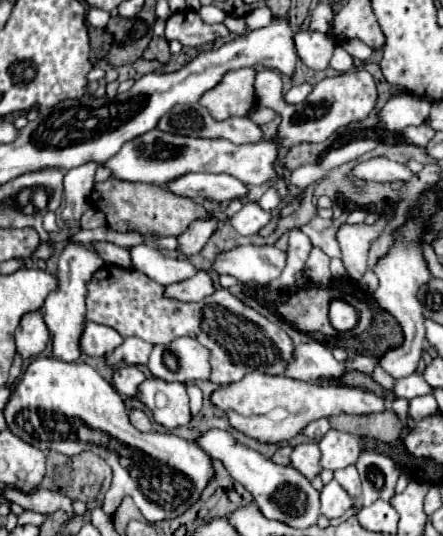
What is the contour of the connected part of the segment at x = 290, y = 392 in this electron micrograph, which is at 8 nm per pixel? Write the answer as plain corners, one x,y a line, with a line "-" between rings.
249,373
237,383
223,385
209,395
211,403
227,413
227,419
233,429
261,441
261,443
281,443
297,433
301,433
307,423
317,421
321,417
331,417
339,413
351,415
369,415
385,409
381,397
353,387
343,385
319,385
305,383
283,375
267,375
267,373

